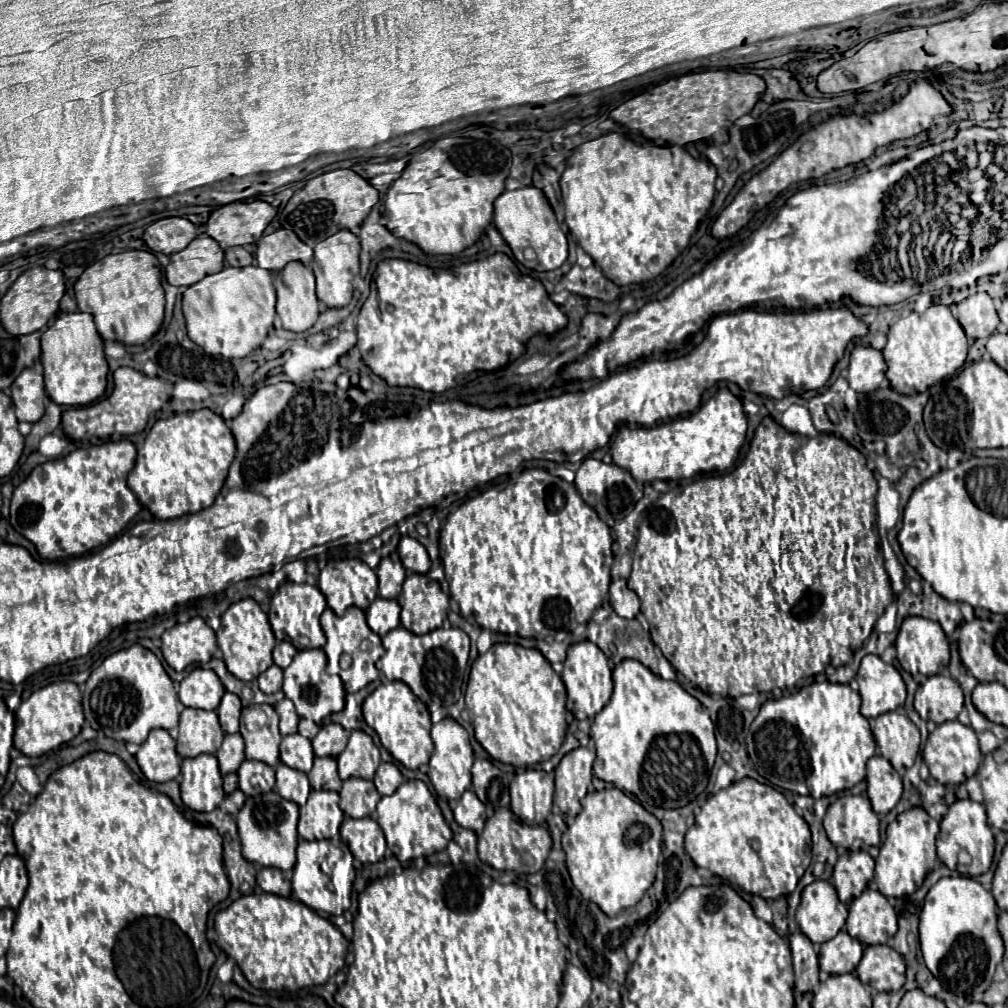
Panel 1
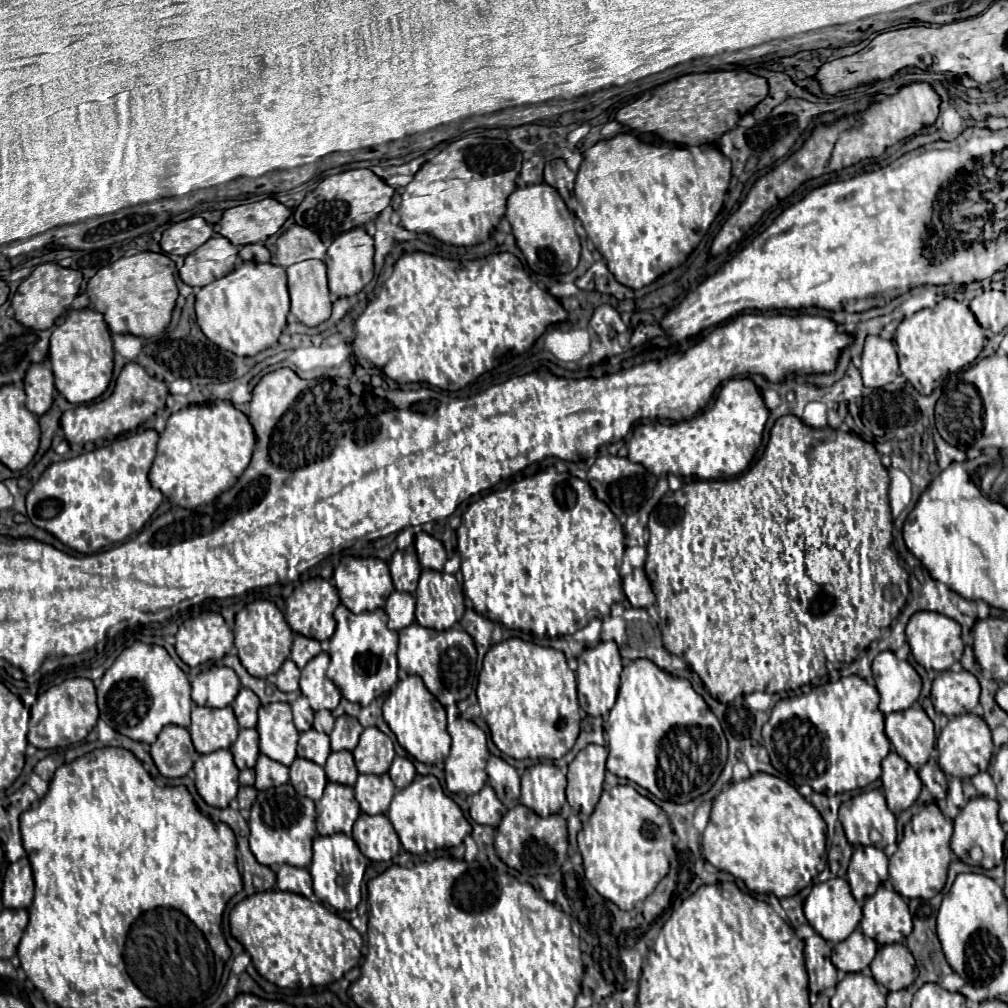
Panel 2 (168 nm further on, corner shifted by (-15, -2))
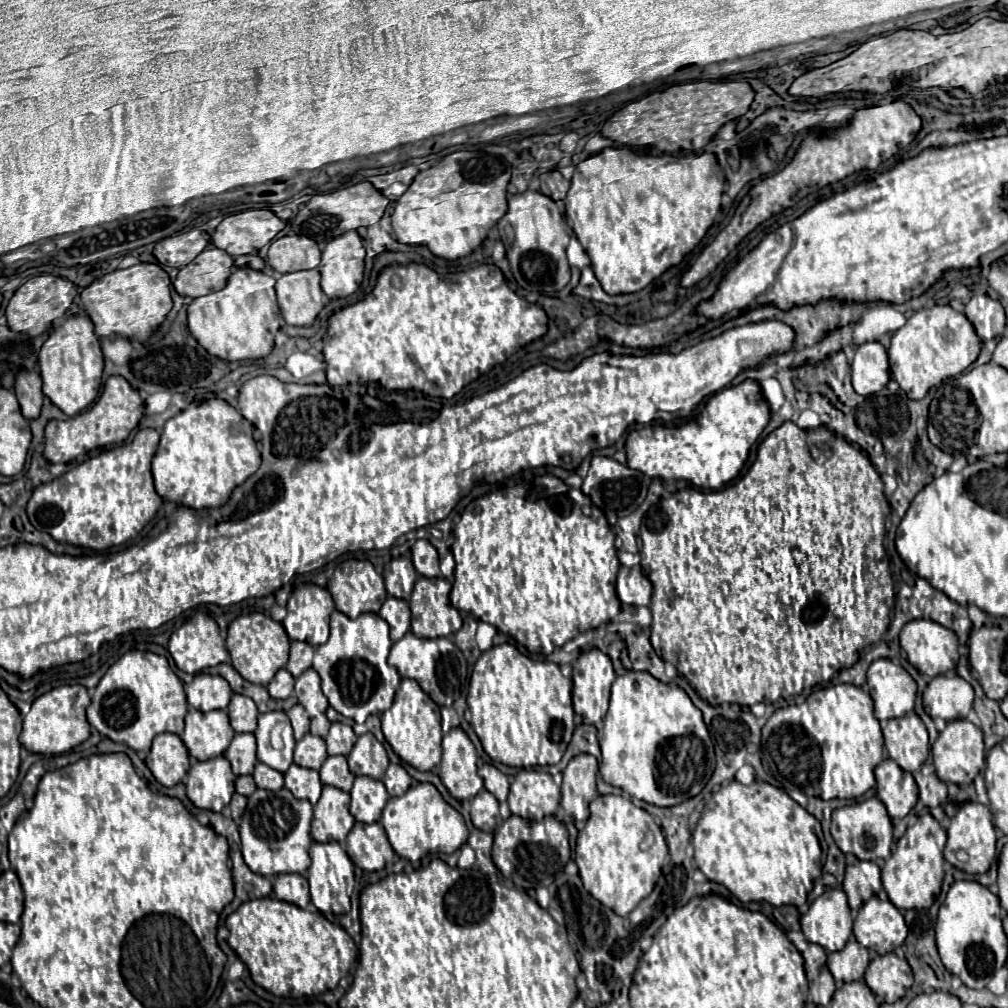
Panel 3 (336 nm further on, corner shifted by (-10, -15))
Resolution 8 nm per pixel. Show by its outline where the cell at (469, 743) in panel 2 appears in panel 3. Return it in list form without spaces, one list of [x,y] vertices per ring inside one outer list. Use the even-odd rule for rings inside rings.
[[[451,729],[443,735],[443,761],[439,779],[453,799],[473,799],[483,789],[483,779],[477,775],[477,751],[463,729]]]

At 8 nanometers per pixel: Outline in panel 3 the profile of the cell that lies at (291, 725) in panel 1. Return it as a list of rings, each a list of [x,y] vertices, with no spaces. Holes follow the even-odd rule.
[[[295,705],[289,713],[287,713],[291,725],[293,725],[293,731],[295,731],[295,739],[299,741],[305,733],[309,733],[309,717],[305,713],[305,709],[301,705]]]

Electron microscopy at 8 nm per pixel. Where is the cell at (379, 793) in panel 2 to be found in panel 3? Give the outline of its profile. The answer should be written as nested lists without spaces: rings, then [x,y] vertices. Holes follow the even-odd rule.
[[[357,777],[351,789],[351,815],[361,823],[381,821],[389,793],[381,781]]]

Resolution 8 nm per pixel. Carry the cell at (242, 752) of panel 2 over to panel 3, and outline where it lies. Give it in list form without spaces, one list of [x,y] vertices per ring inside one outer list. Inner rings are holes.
[[[237,733],[225,751],[225,757],[231,761],[233,773],[239,775],[251,775],[253,767],[257,763],[255,757],[255,737],[251,733]]]

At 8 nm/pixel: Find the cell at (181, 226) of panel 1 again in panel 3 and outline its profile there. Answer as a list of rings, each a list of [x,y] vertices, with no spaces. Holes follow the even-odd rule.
[[[191,229],[187,233],[179,233],[167,239],[161,239],[155,249],[153,255],[157,257],[157,261],[161,265],[169,265],[169,267],[185,267],[187,263],[191,263],[209,243],[205,241],[205,237],[201,235],[199,229]]]

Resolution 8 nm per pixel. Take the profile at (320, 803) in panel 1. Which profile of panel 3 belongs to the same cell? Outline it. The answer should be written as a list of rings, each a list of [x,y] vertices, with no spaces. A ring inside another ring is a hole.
[[[323,787],[323,795],[315,805],[315,815],[311,823],[311,837],[319,843],[345,843],[347,833],[351,831],[355,819],[349,813],[349,793],[339,791],[337,787]]]

